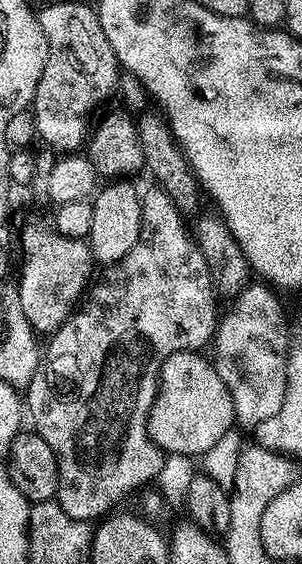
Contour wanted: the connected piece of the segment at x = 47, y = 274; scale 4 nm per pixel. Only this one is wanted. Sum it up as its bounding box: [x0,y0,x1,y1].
[17,223,95,335]

